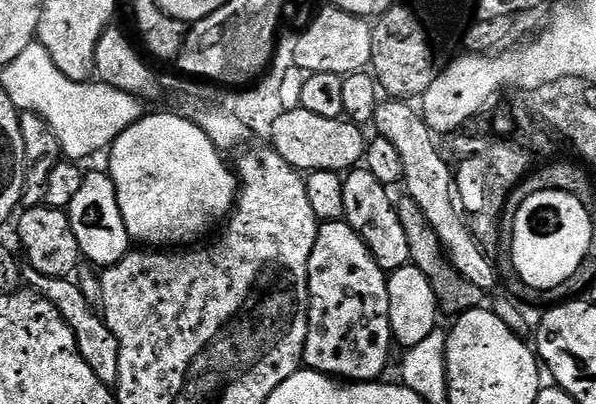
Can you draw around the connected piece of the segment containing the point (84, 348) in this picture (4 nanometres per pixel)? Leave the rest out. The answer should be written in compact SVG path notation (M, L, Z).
M30 267L24 268L23 279L34 292L49 299L49 303L53 303L53 307L61 315L61 319L69 327L69 331L73 331L79 353L85 359L85 363L89 363L89 367L93 367L93 375L97 375L97 379L101 379L101 383L105 383L108 387L118 386L119 344L117 335L113 335L113 331L109 331L109 327L96 310L95 313L91 310L90 299L74 285L74 280L46 277Z

